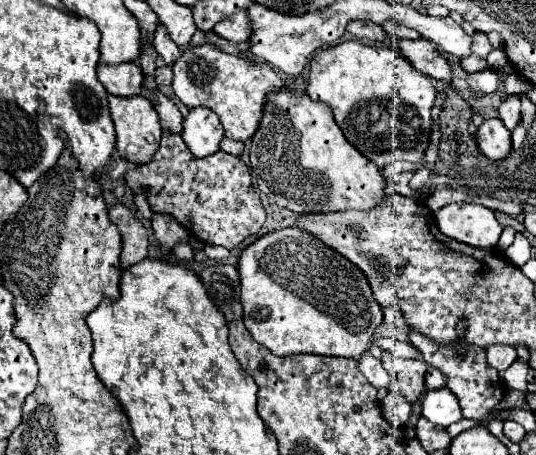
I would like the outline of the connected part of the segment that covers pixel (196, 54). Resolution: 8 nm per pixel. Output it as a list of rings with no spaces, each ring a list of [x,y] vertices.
[[[213,43],[185,47],[181,51],[179,61],[175,61],[171,69],[175,75],[173,79],[175,95],[187,107],[205,105],[213,109],[221,119],[225,137],[239,141],[251,139],[253,133],[257,131],[265,103],[265,93],[275,87],[285,87],[279,75],[267,63],[257,63],[257,61],[241,59],[237,55],[229,55]]]

